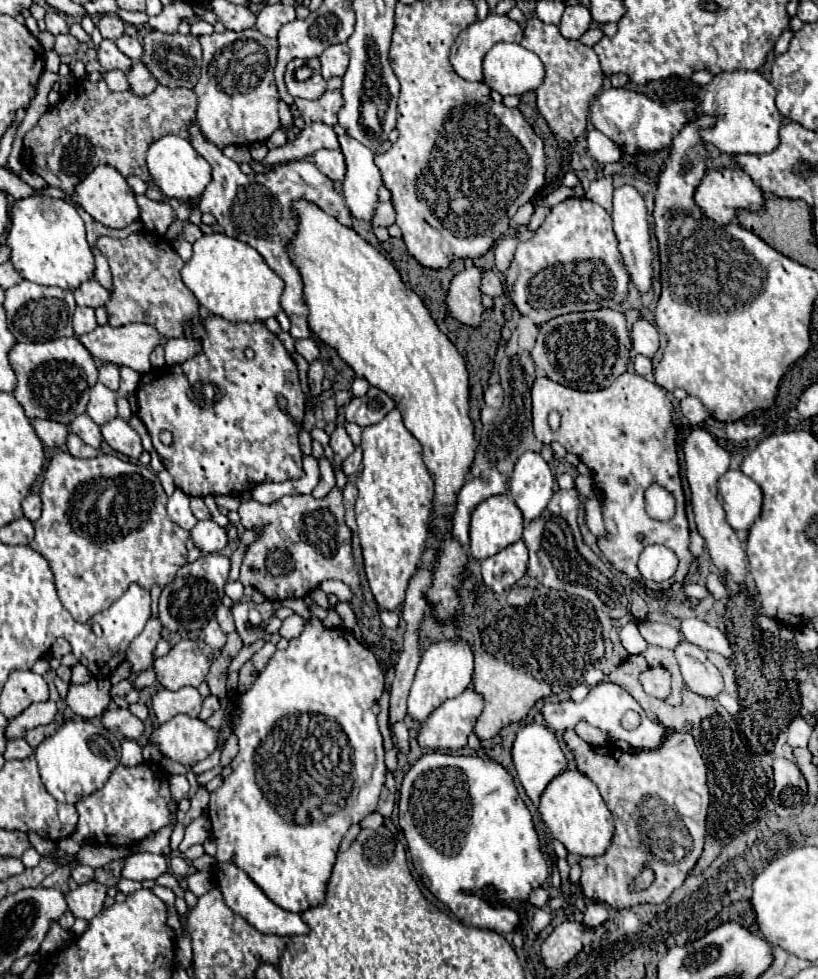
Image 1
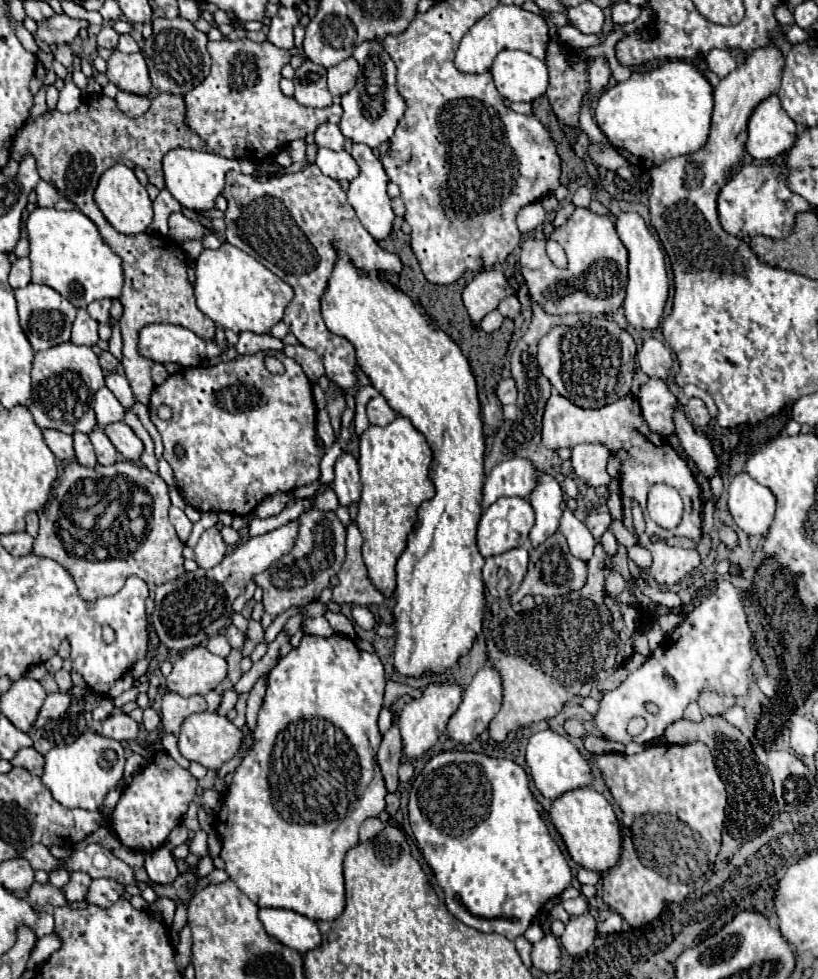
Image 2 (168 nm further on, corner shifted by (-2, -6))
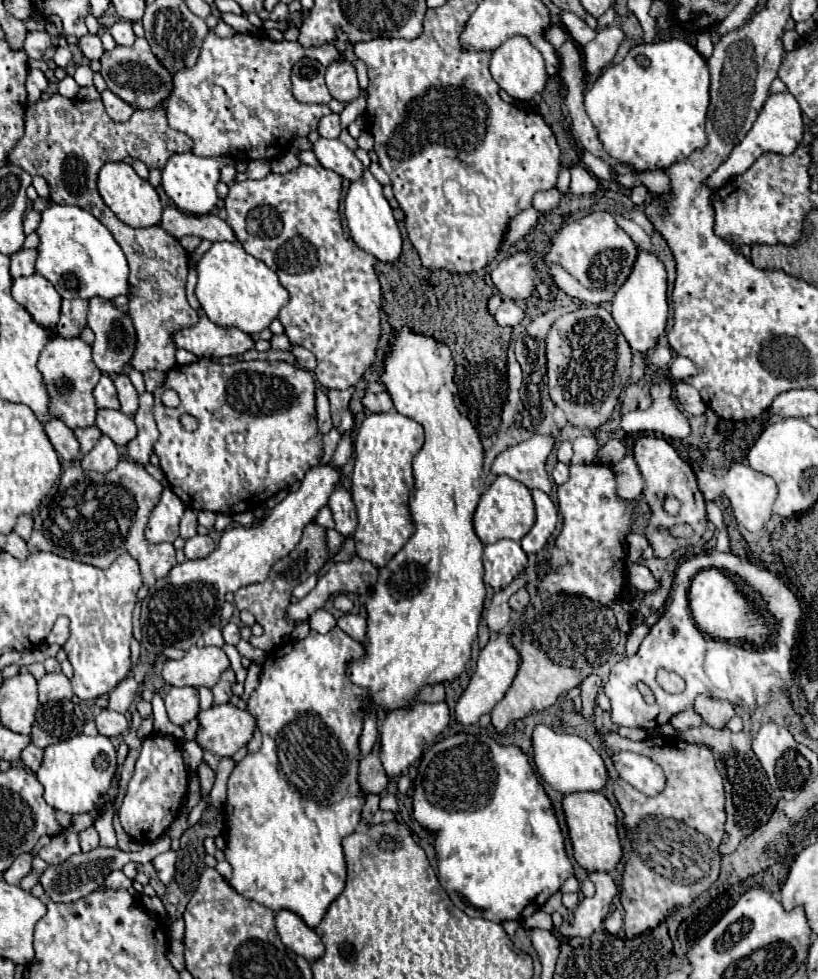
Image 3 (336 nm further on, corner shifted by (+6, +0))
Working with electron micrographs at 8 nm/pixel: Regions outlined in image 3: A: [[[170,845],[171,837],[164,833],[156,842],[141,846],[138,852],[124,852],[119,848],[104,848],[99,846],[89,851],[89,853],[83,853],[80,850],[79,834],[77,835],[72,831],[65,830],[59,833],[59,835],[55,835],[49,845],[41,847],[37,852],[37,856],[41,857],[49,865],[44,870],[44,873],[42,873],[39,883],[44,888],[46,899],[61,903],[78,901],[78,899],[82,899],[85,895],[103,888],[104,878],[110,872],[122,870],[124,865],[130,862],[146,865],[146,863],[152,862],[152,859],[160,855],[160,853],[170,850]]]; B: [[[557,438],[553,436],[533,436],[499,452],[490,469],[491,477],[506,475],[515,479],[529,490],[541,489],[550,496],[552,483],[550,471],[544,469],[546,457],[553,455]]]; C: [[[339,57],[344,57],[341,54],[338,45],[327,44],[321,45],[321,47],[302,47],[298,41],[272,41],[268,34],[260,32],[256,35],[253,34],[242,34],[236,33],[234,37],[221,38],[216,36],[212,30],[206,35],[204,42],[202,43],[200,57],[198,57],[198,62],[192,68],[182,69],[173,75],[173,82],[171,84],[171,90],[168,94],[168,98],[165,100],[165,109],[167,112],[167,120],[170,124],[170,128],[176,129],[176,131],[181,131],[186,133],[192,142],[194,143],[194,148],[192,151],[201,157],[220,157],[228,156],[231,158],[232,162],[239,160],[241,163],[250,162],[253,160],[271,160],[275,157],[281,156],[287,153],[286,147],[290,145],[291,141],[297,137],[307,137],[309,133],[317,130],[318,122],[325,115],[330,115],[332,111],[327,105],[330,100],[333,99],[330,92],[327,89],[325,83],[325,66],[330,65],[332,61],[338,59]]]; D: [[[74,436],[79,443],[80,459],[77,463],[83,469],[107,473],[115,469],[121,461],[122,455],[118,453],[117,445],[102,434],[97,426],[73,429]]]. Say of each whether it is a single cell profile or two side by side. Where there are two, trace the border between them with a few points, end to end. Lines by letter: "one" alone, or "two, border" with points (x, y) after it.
A: two, border (80, 852), (74, 853), (68, 859), (57, 864), (49, 865)
B: one
C: two, border (325, 65), (314, 58), (298, 60), (291, 67), (290, 90), (301, 102), (326, 104)
D: two, border (103, 434), (93, 446), (81, 456)

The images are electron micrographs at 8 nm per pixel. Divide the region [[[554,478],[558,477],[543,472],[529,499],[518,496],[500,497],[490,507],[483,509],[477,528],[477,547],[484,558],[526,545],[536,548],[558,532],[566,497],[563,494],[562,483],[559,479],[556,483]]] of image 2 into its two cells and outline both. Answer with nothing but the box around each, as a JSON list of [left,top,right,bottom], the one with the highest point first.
[[528,472,566,548],[477,497,535,558]]

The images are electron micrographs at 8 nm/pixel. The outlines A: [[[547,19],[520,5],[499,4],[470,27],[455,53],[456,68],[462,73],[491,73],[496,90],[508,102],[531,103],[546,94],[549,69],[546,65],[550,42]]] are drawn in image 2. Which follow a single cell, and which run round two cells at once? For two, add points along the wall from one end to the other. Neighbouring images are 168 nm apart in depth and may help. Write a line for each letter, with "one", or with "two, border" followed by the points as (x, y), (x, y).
A: two, border (544, 61), (524, 50), (505, 48), (493, 59), (489, 71)

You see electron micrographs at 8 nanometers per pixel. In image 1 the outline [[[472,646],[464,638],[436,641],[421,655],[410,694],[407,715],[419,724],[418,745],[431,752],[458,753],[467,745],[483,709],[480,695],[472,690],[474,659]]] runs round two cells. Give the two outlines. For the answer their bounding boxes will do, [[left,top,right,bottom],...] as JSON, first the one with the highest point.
[[407,638,474,724],[417,686,483,753]]

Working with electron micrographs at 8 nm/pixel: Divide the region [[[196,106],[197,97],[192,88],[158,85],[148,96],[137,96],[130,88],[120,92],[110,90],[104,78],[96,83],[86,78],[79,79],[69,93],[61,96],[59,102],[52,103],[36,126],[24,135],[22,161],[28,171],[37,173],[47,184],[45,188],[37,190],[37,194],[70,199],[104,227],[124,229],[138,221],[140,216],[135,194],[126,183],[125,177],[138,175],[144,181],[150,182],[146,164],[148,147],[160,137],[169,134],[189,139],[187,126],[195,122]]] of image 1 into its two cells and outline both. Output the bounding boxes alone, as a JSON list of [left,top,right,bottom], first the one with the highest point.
[[22,78,197,193],[37,165,140,230]]

